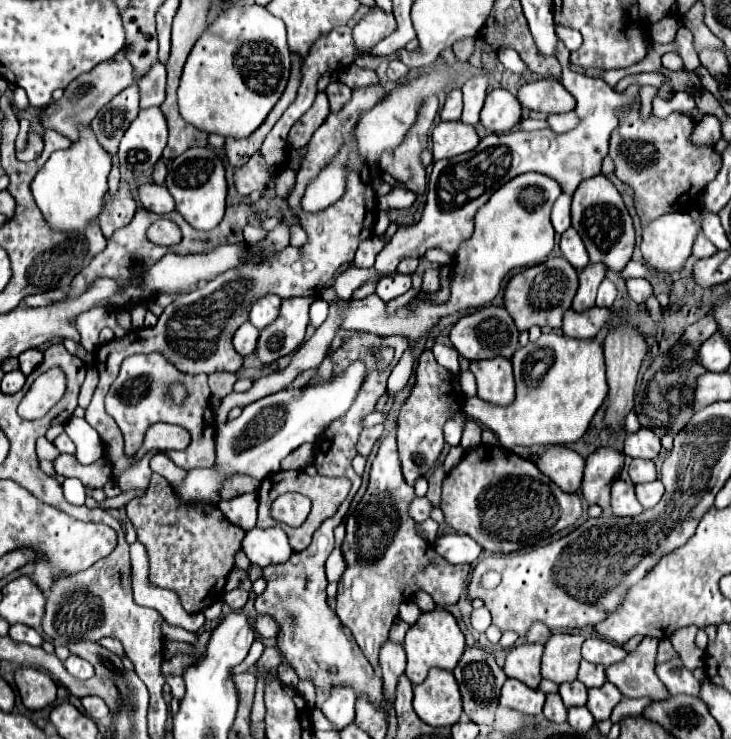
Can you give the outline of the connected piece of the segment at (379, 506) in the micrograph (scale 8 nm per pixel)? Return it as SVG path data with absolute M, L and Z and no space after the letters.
M397 425L387 435L371 465L369 487L353 515L347 519L347 535L341 551L347 561L347 571L339 581L337 617L351 629L359 649L379 675L379 647L389 637L389 629L399 615L399 605L409 601L417 591L425 591L439 607L455 605L469 583L471 565L447 563L435 547L415 531L415 521L409 517L409 503L415 499L413 487L405 483L397 453Z

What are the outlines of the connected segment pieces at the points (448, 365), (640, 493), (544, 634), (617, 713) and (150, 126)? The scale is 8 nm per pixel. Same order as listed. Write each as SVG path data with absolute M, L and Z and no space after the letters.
M435 343L433 353L435 353L435 359L439 365L443 365L445 369L449 369L453 373L459 371L459 353L453 347L445 347L445 345Z
M659 479L651 481L651 483L639 483L639 485L635 485L635 495L637 495L639 503L643 505L643 509L655 507L661 501L663 493L665 493L665 487L663 487L663 483Z
M533 623L525 635L525 641L527 643L545 643L549 639L549 635L551 635L551 631L543 623Z
M641 697L641 699L623 699L623 701L615 707L615 711L611 713L611 721L617 723L617 721L621 721L621 717L627 717L627 715L639 717L641 711L643 711L649 703L653 703L653 699L649 699L649 697Z
M159 107L141 109L137 119L125 131L117 159L131 173L147 173L159 161L167 143L167 123Z

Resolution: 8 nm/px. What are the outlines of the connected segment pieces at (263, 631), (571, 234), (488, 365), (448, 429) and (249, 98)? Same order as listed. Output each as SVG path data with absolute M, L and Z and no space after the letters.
M257 615L257 619L255 619L255 633L259 637L265 637L265 639L277 637L279 635L279 623L273 617L269 617L269 615Z
M569 227L563 235L561 235L561 251L563 251L563 257L577 269L577 271L583 271L583 267L587 267L589 263L589 255L585 251L585 245L579 237L579 233Z
M503 357L471 361L471 373L477 379L477 395L495 405L507 405L515 399L515 381L511 361Z
M451 419L451 421L445 423L445 441L451 447L461 443L461 427L459 427L459 421L457 419Z
M261 5L247 7L231 7L231 11L223 11L201 35L201 39L193 45L179 85L179 111L181 117L193 127L205 133L217 133L221 137L245 139L255 129L261 127L269 111L279 101L285 91L287 79L291 71L291 53L285 41L285 23L271 15Z

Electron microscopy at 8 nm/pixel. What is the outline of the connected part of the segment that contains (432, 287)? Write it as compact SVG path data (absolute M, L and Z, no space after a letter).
M427 269L423 275L423 291L437 291L439 289L439 271Z

